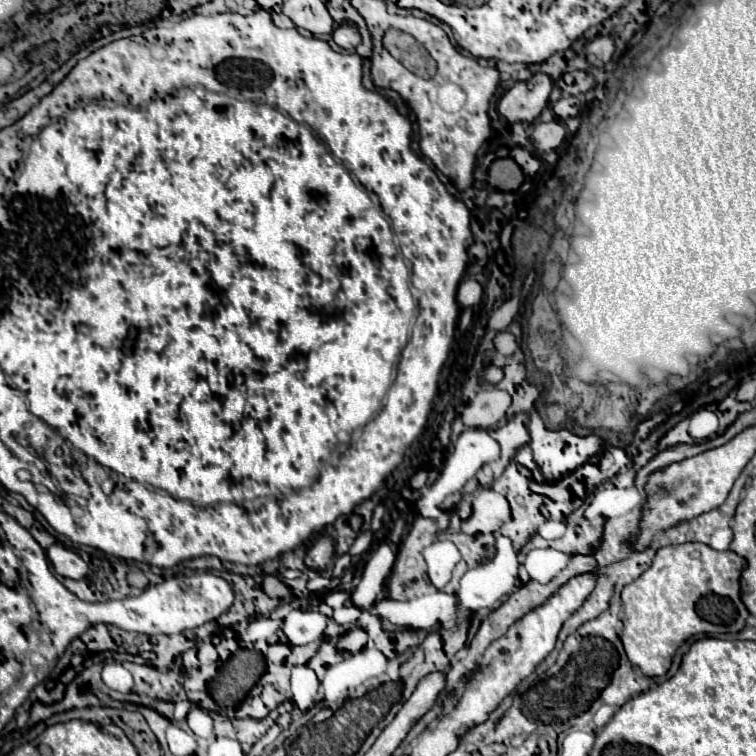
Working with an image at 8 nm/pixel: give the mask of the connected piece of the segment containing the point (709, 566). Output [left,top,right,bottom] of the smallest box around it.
[620,542,750,678]

